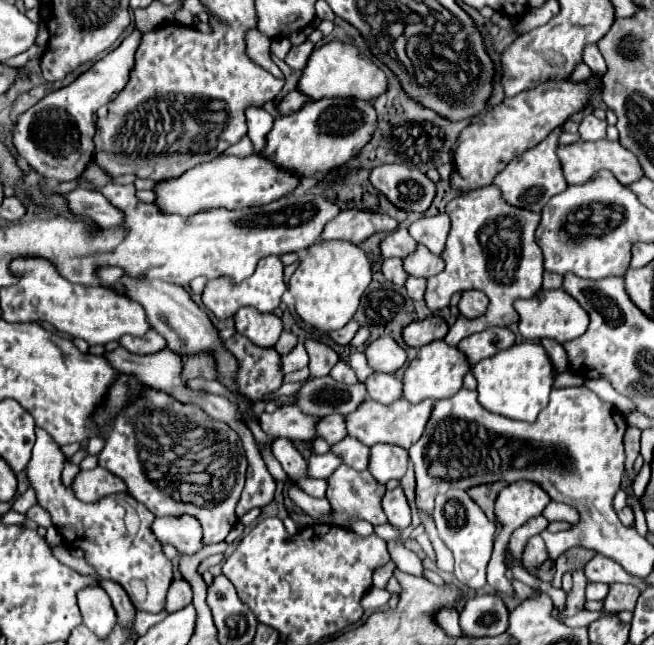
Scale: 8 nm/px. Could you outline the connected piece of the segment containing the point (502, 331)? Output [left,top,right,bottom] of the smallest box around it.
[457,328,515,366]

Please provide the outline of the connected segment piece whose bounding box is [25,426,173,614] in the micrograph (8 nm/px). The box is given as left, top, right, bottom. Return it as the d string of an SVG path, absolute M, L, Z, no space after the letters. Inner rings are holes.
M37 426L35 436L37 436L37 442L33 446L33 456L31 456L25 472L27 472L31 486L37 492L39 506L43 506L51 514L53 524L61 532L63 540L67 544L81 542L79 548L85 552L85 560L97 570L97 574L101 578L119 582L127 590L127 594L137 610L145 610L145 612L153 612L153 614L163 612L167 588L173 578L173 566L163 556L161 544L155 540L155 536L149 528L153 524L155 516L129 494L113 494L95 504L85 504L85 502L77 500L75 494L71 492L71 488L65 488L61 482L61 470L63 470L65 456L61 454L59 446L39 426ZM127 506L131 506L139 518L139 526L133 534L129 532L131 514L127 512Z

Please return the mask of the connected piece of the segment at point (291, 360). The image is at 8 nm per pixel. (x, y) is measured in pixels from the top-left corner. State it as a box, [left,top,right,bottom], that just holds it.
[281,344,309,374]

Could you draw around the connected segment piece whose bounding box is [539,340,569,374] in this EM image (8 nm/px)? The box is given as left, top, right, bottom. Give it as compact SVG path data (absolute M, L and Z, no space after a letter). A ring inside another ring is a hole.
M541 340L539 344L545 348L545 352L547 352L547 356L549 356L549 360L551 360L551 364L553 364L553 368L555 368L557 374L569 370L567 352L565 352L565 348L561 344L557 344L553 340Z

